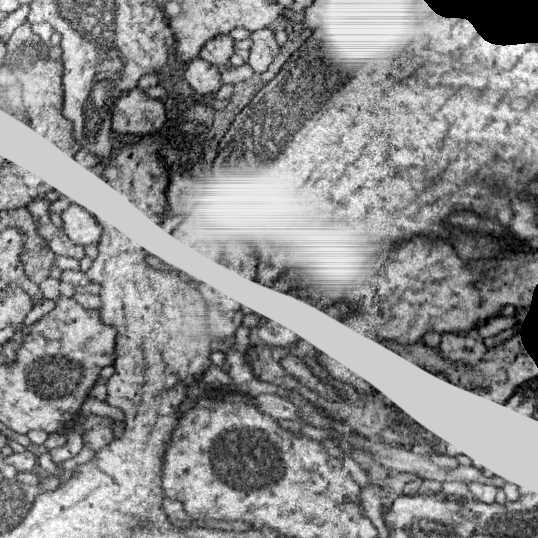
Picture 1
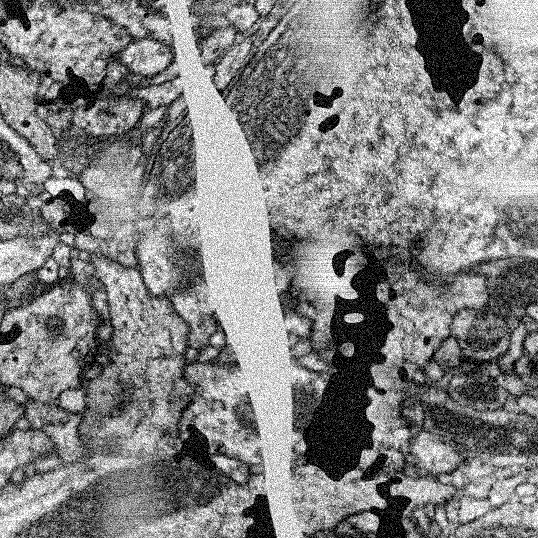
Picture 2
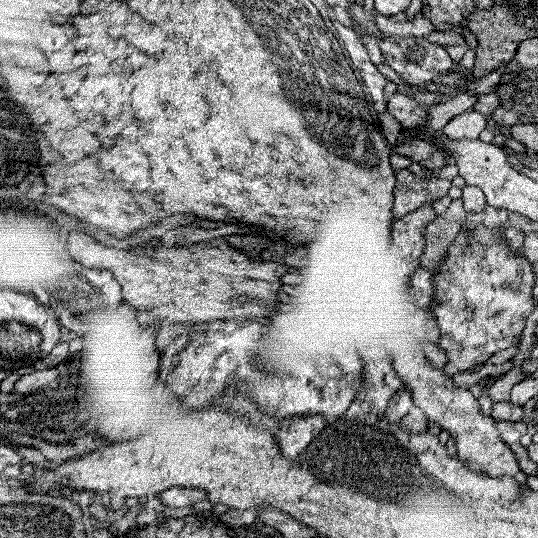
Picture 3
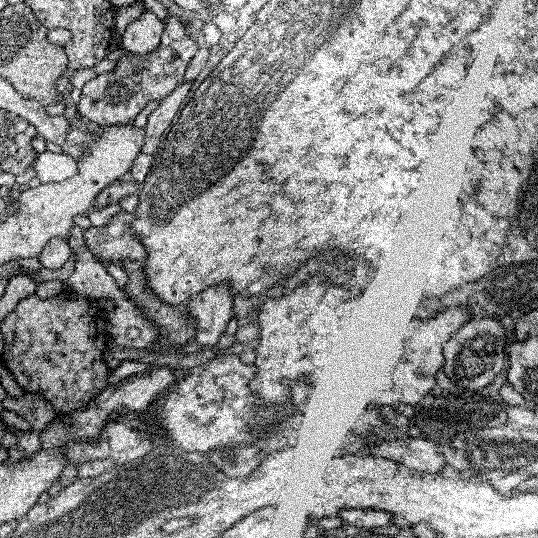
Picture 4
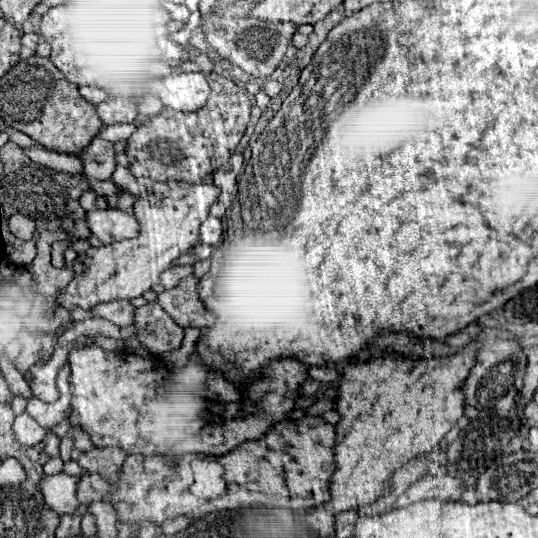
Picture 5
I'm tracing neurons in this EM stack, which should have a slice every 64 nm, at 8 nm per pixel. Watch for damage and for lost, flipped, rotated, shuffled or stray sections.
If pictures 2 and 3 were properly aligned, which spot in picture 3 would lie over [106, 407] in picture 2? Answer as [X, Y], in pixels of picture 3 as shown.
[411, 367]

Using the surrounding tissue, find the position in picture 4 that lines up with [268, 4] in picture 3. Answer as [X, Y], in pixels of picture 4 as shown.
[275, 58]

